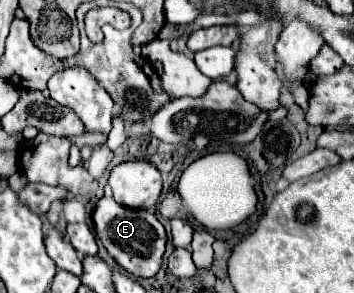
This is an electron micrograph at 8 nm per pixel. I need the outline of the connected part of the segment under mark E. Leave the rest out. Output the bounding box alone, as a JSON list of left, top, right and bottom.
[92,197,166,277]

